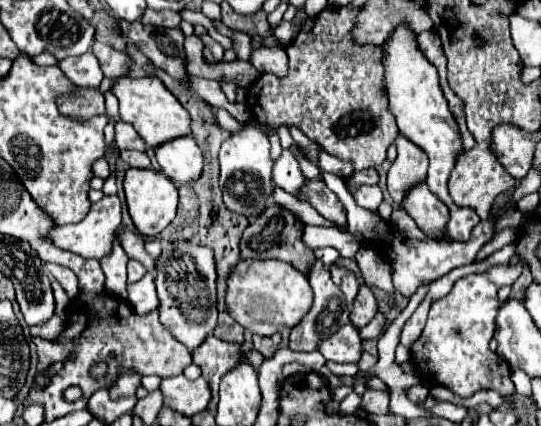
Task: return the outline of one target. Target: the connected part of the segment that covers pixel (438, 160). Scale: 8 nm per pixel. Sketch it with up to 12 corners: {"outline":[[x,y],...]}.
{"outline":[[405,23],[383,49],[397,127],[429,157],[427,185],[449,207],[451,241],[479,217],[447,191],[461,147],[437,69]]}

